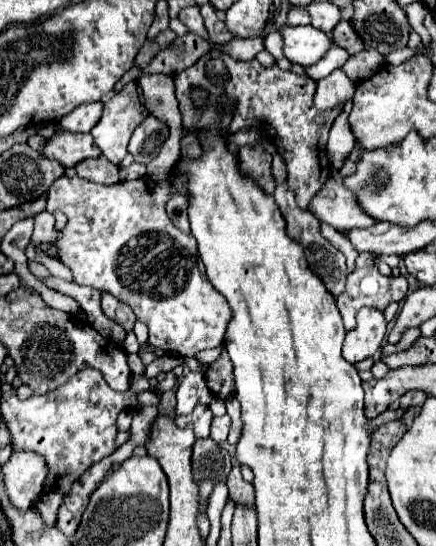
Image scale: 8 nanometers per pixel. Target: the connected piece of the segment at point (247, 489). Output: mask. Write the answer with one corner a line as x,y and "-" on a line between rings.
234,466
230,470
230,476
228,476
226,484
228,484
228,498
236,506
250,506
250,504
254,504
254,486
242,478
238,466

